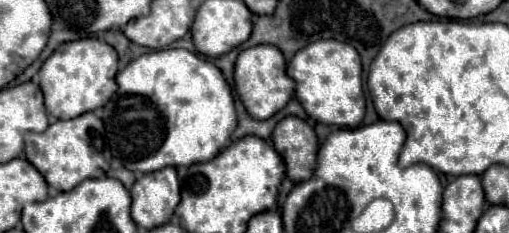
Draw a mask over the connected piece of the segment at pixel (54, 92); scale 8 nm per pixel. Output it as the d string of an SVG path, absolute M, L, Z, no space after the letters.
M85 38L61 44L39 70L41 90L45 96L45 108L49 114L61 120L77 118L85 112L105 106L115 94L117 74L117 52L103 40Z

